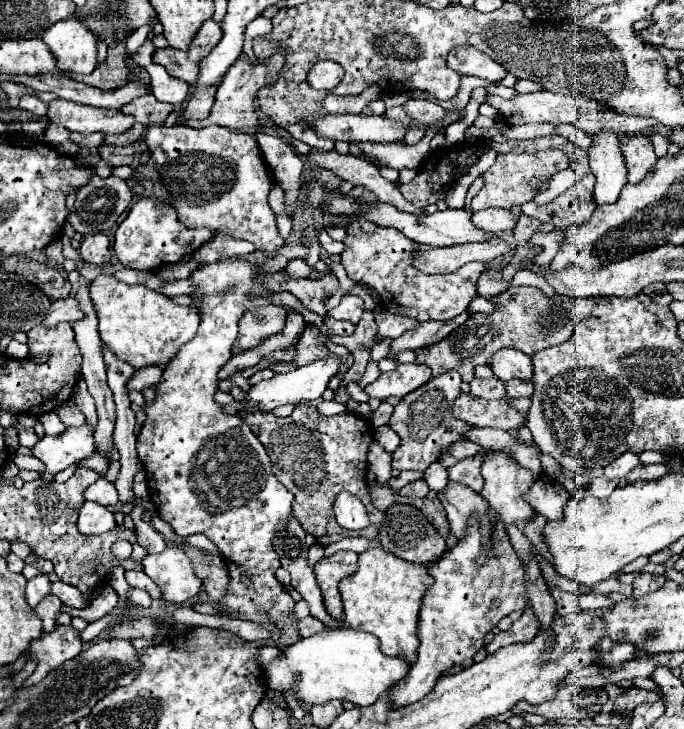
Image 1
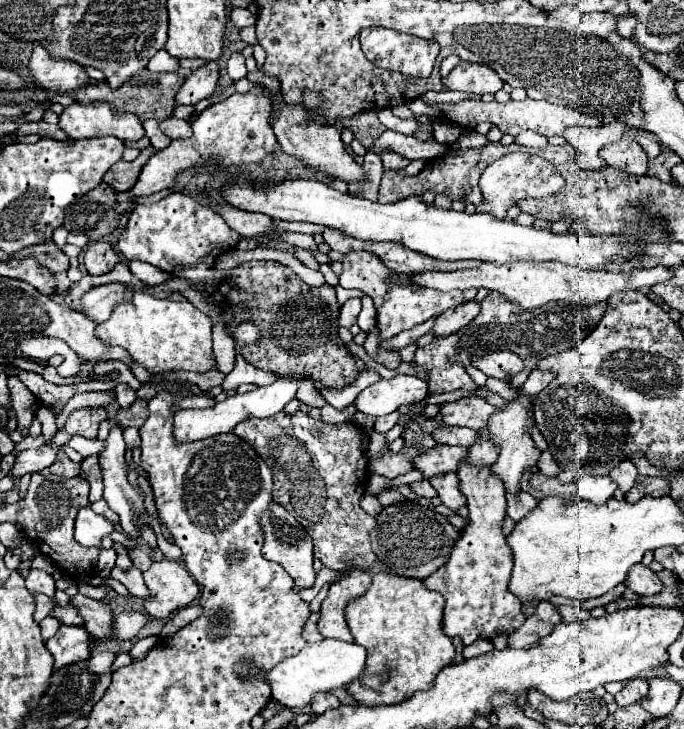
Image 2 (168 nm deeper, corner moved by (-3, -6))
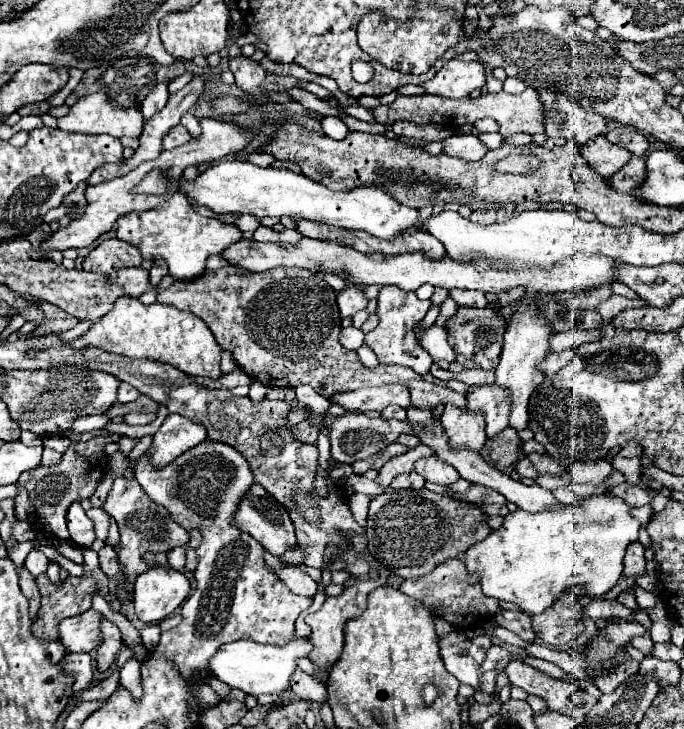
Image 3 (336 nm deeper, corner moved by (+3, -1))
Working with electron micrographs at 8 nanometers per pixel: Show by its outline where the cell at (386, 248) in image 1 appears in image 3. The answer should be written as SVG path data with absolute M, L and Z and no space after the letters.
M384 286L378 294L378 316L380 316L380 324L366 334L366 344L376 352L380 362L386 364L404 364L408 368L412 368L414 372L418 372L420 376L430 372L432 366L432 358L430 354L420 346L416 334L414 334L414 326L418 320L424 320L426 312L430 310L432 302L430 300L418 300L416 292L406 292L394 286Z

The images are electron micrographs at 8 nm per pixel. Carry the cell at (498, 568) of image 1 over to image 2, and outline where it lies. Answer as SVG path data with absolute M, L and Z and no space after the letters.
M464 461L464 465L460 465L458 477L460 477L460 489L468 499L468 511L470 511L468 525L462 531L460 539L456 541L448 561L434 575L426 577L424 585L428 589L442 593L446 599L442 631L452 639L460 637L464 645L472 645L478 639L490 641L500 633L518 629L526 621L526 615L522 613L522 601L514 593L508 591L508 581L510 581L510 571L512 571L512 551L506 543L506 535L502 533L502 521L506 517L504 485L500 485L500 481L496 481L496 477L492 477L492 473L488 473L488 469L482 469L480 473L472 473L472 469L468 469L468 461Z

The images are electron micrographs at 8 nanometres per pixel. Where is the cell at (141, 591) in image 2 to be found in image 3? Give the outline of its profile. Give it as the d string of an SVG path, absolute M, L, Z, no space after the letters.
M105 545L98 551L98 559L100 570L106 576L116 576L120 572L120 562L118 562L118 555L110 545Z

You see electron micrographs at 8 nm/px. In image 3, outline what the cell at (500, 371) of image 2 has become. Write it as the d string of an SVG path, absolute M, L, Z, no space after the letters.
M458 308L458 312L446 320L444 324L448 332L448 344L454 348L458 362L464 368L482 368L492 370L498 366L502 352L502 334L506 332L506 320L498 312L498 308Z

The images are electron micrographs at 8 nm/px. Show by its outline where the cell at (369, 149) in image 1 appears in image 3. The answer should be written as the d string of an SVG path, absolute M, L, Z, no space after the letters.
M328 116L328 118L322 120L322 130L324 130L326 136L336 138L336 140L342 140L346 136L346 132L348 132L346 124L340 118L332 118L332 116Z

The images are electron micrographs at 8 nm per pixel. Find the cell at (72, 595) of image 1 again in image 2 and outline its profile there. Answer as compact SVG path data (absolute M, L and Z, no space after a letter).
M74 595L70 599L70 603L78 609L80 617L84 619L84 627L86 631L92 635L92 637L108 637L112 635L112 623L114 623L114 615L112 615L112 609L108 603L104 601L94 601L90 597L84 597L84 595Z

